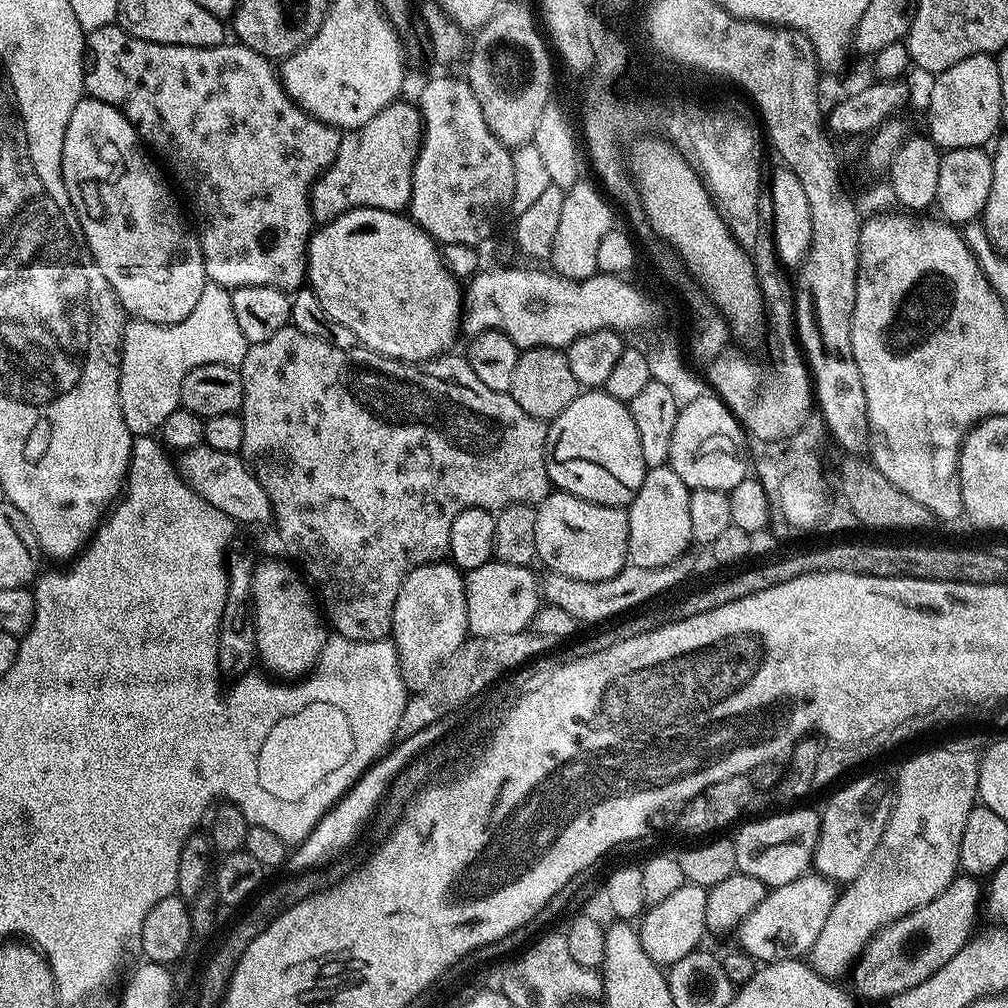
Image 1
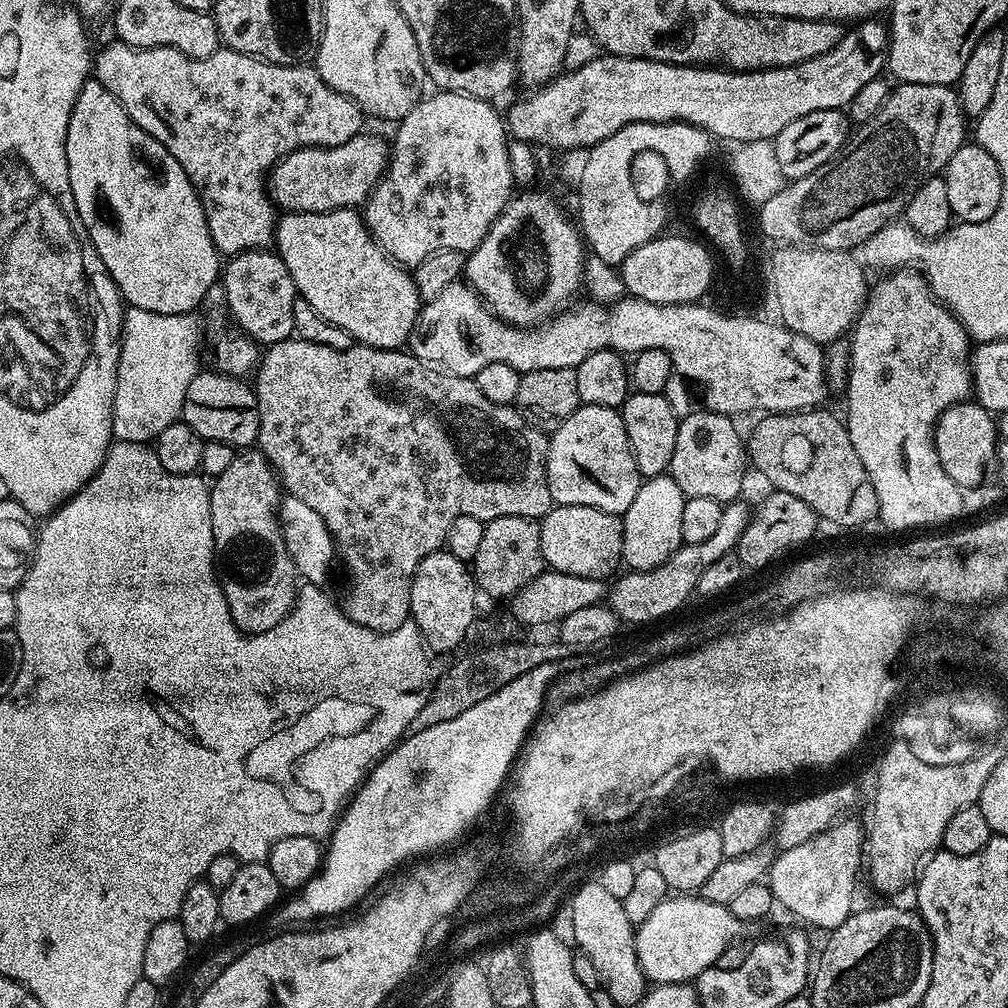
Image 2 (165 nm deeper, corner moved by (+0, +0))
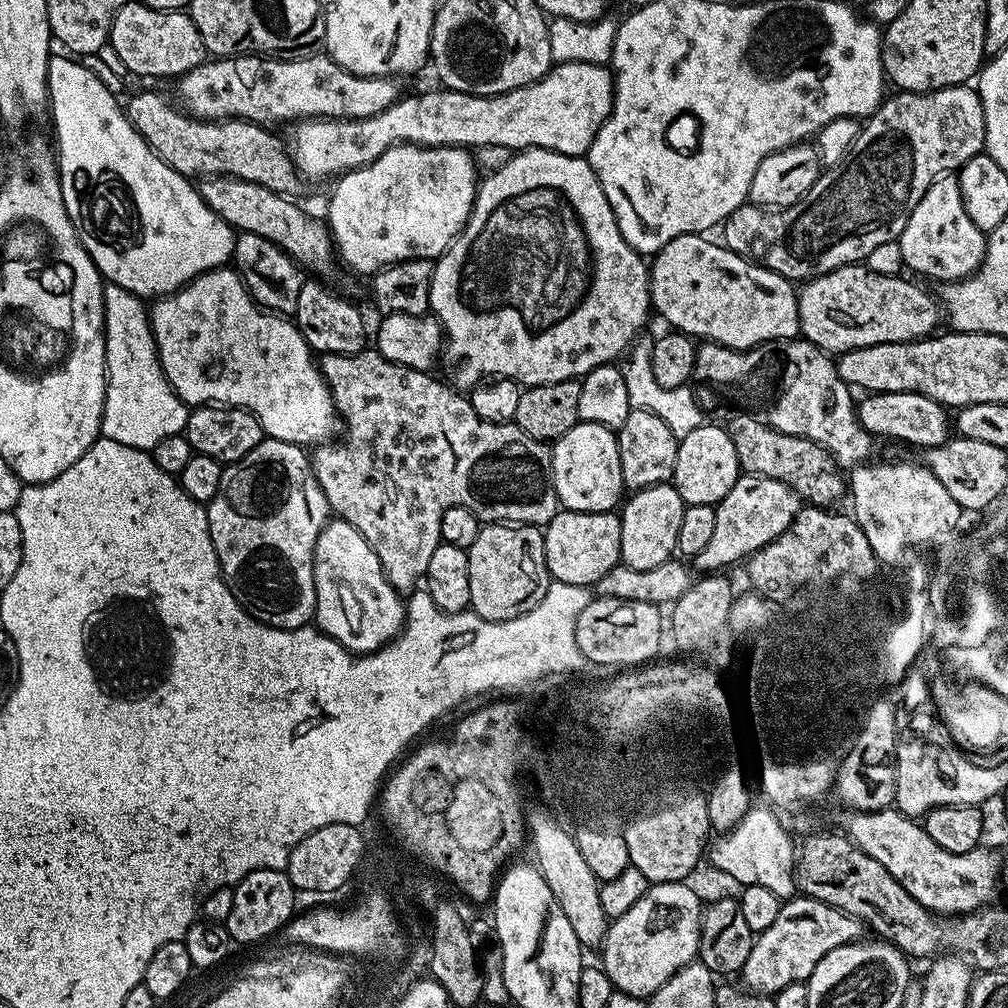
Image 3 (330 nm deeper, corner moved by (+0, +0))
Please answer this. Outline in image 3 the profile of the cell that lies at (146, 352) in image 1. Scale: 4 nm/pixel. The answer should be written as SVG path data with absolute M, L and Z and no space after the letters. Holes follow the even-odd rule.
M105 283L104 286L104 345L106 346L106 370L108 371L108 385L106 386L106 398L104 399L104 413L102 414L102 422L100 423L100 431L103 436L110 438L114 442L122 442L122 446L134 446L135 448L143 448L151 450L154 446L158 446L158 442L162 442L162 438L170 438L171 436L181 435L188 426L189 405L180 401L176 391L170 386L170 382L166 378L166 374L160 365L160 359L156 353L156 339L152 333L152 321L150 319L149 309L144 308L145 301L141 297L136 296L133 292L127 292L122 286L117 284Z

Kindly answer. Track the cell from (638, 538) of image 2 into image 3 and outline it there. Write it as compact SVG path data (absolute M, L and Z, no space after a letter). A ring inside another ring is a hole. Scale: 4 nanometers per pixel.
M671 483L655 484L633 491L623 501L624 512L619 513L622 526L622 563L634 570L654 570L654 566L662 566L662 562L673 559L677 555L678 530L682 526L685 507L684 499Z

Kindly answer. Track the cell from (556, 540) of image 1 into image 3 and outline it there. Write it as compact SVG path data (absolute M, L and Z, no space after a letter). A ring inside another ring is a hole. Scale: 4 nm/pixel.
M557 511L549 524L543 525L546 546L546 566L552 580L570 582L574 586L595 586L614 566L621 563L622 526L615 511L570 512Z

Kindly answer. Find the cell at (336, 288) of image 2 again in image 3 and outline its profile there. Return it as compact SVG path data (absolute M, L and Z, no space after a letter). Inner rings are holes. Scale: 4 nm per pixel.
M214 176L205 179L199 185L200 197L228 225L240 232L262 234L270 242L274 242L287 256L291 256L301 269L312 274L328 272L334 264L334 241L323 219L315 220L308 212L303 212L292 198L279 196L274 190L266 190L266 186L258 186L254 182L233 180L230 176Z

